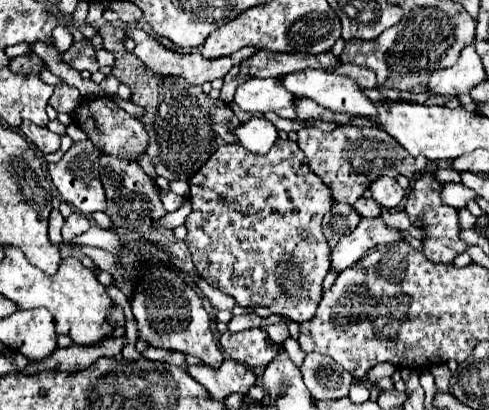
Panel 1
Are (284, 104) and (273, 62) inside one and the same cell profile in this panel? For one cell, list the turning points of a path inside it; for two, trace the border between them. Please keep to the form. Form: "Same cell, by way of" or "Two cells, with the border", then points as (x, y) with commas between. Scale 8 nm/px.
Two cells, with the border (234, 102), (234, 97), (236, 91), (239, 89), (239, 86), (242, 83), (248, 81), (248, 79), (252, 79), (252, 77), (274, 78), (280, 80)

